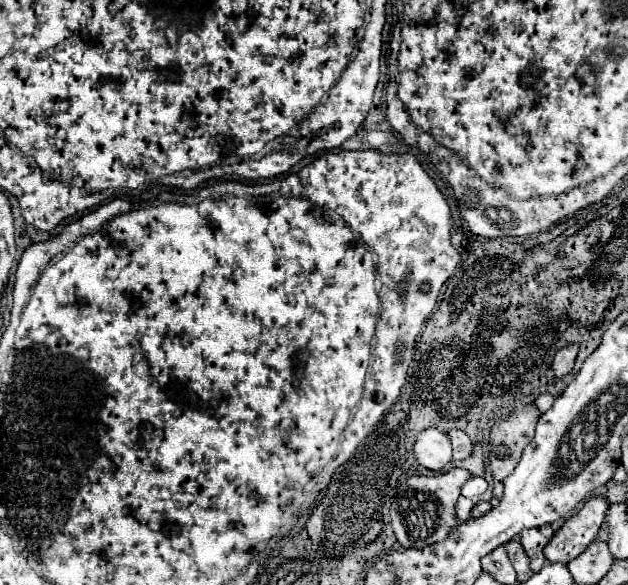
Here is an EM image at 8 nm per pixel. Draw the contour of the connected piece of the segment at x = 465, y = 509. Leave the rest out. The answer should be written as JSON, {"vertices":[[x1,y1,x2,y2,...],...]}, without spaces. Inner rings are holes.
{"vertices":[[461,497,459,501,457,501,457,517,461,517,461,521,465,521,469,515,471,515,471,509,475,507,475,503,471,501,471,499,467,499,467,497]]}

